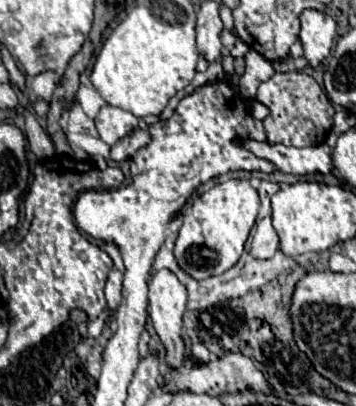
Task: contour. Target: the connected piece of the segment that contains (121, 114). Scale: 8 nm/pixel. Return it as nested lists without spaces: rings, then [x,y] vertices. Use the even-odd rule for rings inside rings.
[[[104,105],[96,115],[96,129],[100,133],[100,139],[108,145],[120,141],[120,137],[132,133],[138,125],[140,121],[130,111],[112,105]]]

